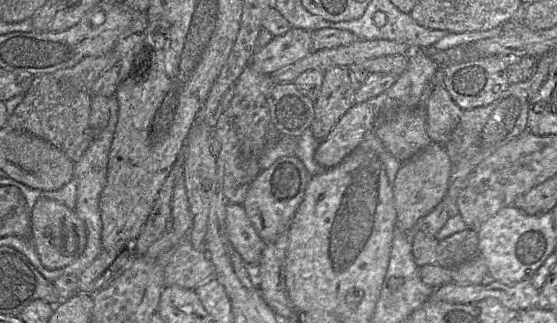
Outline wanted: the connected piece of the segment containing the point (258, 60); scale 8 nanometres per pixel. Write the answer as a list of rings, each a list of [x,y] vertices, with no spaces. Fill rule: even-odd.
[[[291,28],[283,35],[274,36],[264,47],[258,48],[249,65],[259,73],[272,74],[312,51],[312,31]]]

